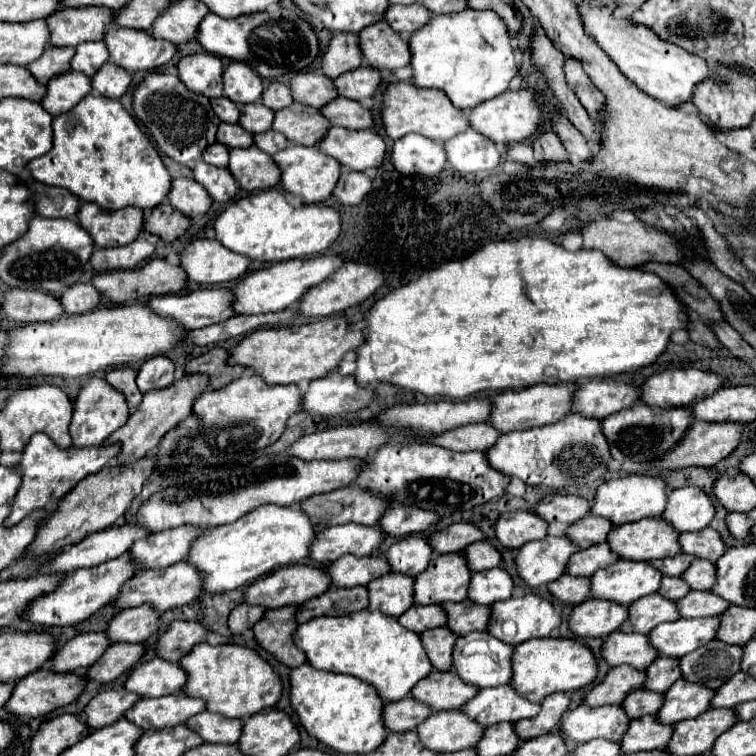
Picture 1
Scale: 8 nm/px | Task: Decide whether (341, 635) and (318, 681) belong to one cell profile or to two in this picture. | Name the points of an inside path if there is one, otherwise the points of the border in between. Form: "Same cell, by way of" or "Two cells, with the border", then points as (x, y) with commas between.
Two cells, with the border (306, 662), (311, 667), (324, 672), (345, 674), (364, 681), (367, 685), (375, 688), (378, 696), (384, 700), (384, 703)

